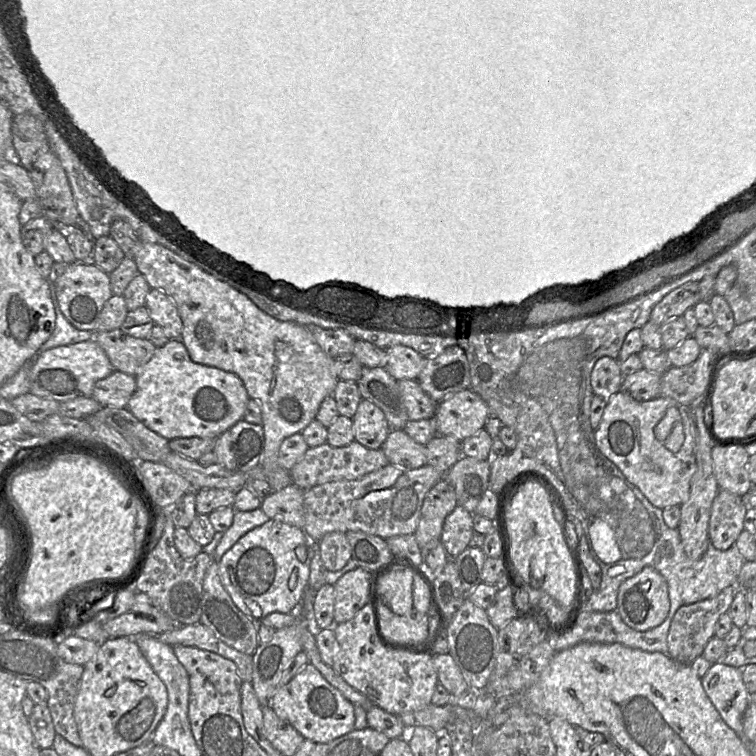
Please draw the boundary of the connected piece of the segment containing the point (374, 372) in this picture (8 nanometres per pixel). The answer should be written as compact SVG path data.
M363 367L357 383L362 399L371 401L384 412L390 429L403 430L410 419L398 389L398 381L385 368Z

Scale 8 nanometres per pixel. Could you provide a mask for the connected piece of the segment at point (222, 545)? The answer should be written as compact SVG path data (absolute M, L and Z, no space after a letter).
M259 507L252 511L235 510L233 523L227 531L223 533L222 539L218 543L213 559L219 562L222 556L247 532L255 527L261 526L270 518Z

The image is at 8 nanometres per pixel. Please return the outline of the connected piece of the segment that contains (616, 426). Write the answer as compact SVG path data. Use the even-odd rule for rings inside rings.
M620 390L607 400L594 438L598 450L653 506L663 510L689 499L697 464L695 424L687 406L664 396L637 401Z

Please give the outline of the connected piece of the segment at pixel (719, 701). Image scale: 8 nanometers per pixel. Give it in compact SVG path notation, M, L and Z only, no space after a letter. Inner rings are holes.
M714 663L701 678L701 684L723 721L742 737L743 716L750 704L742 669Z

